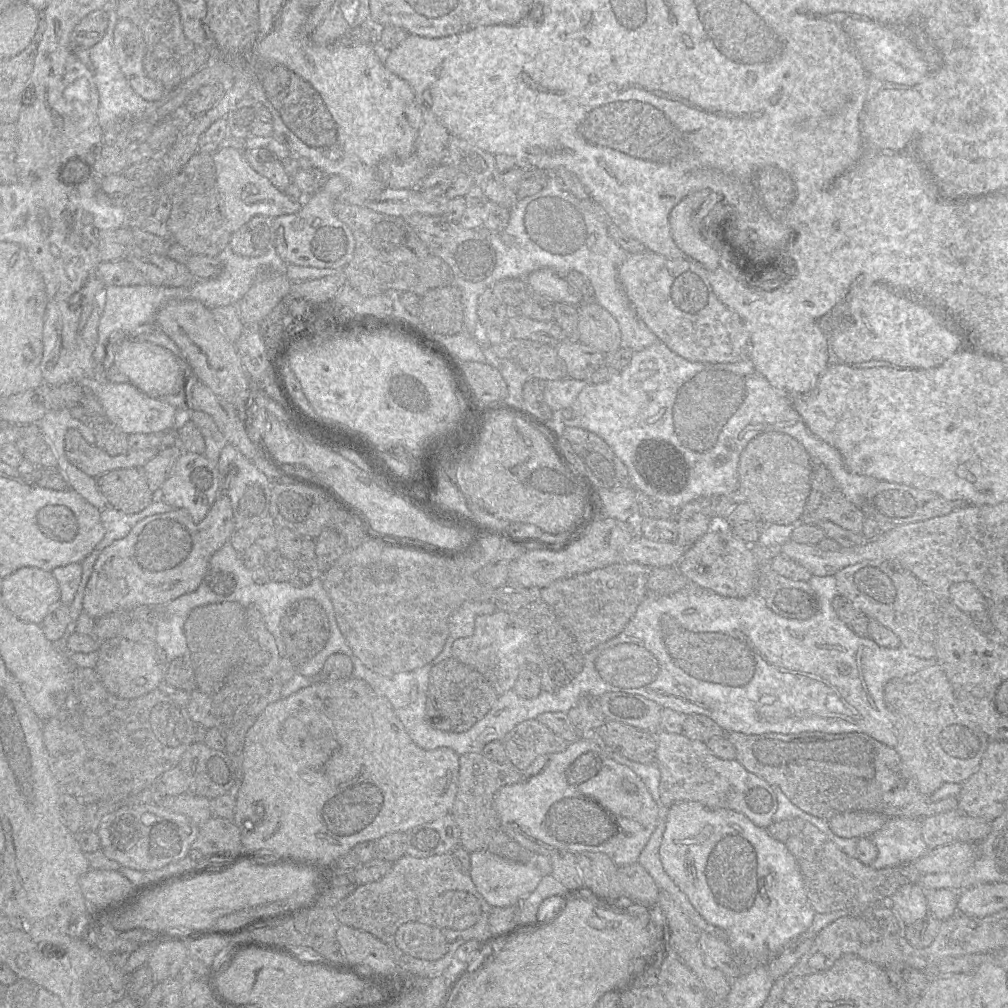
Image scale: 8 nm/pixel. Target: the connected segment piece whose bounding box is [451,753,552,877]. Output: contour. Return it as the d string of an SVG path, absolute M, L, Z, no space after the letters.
M466 753L459 756L458 790L451 815L460 829L460 842L469 853L488 851L508 860L535 867L543 876L552 874L550 857L530 851L504 831L494 806L494 796L505 786L518 782L520 771L511 761L498 763L482 753Z

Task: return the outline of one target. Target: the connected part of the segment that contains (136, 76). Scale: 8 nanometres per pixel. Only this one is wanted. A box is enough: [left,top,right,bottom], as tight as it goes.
[113,18,169,102]

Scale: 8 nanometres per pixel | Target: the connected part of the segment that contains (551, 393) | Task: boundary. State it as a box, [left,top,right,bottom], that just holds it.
[544,378,588,412]

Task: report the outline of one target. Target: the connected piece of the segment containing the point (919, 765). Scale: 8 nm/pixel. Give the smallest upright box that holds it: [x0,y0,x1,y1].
[884,665,990,796]

